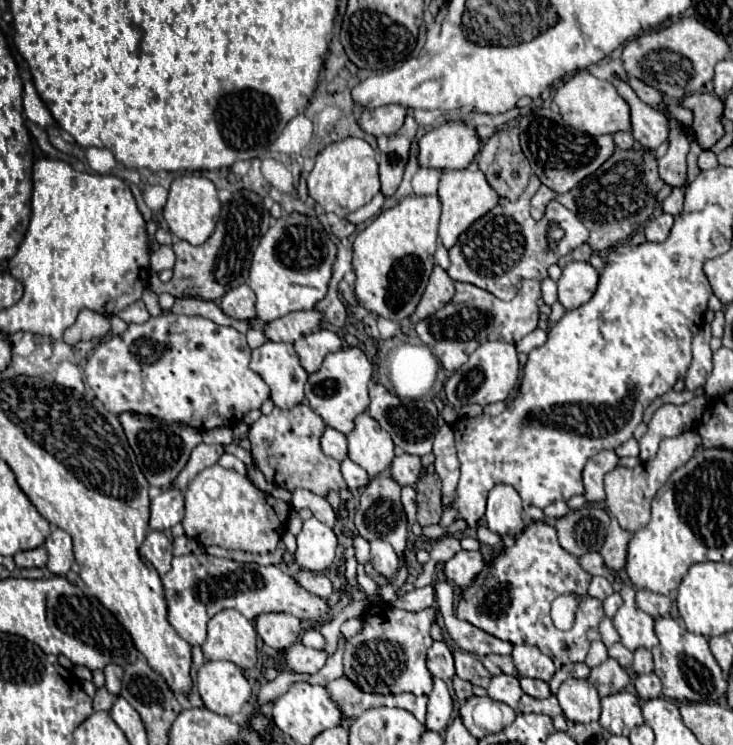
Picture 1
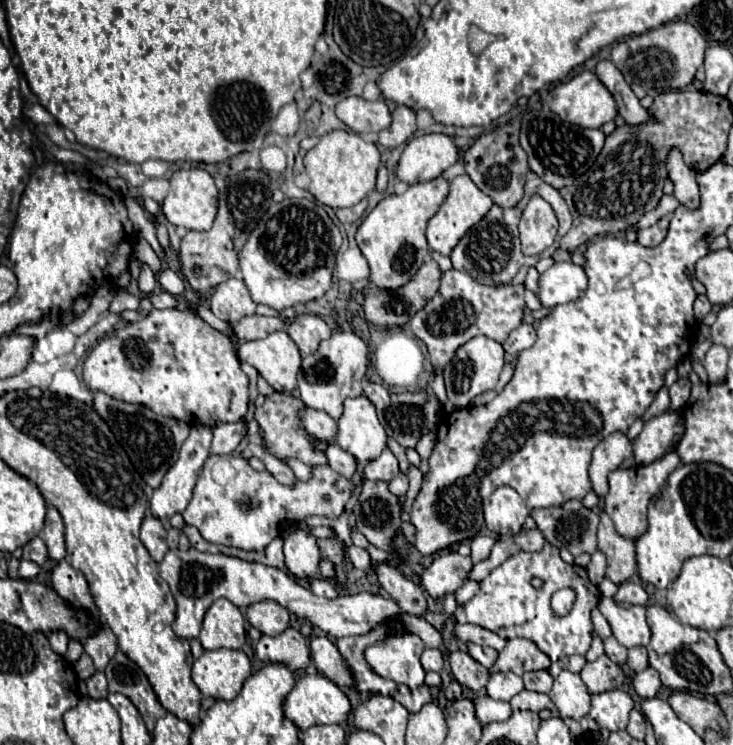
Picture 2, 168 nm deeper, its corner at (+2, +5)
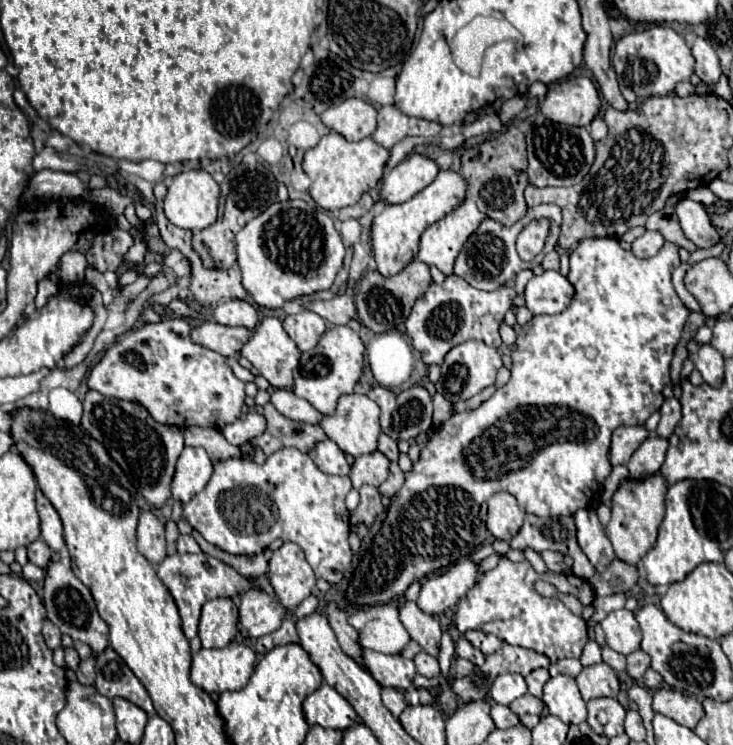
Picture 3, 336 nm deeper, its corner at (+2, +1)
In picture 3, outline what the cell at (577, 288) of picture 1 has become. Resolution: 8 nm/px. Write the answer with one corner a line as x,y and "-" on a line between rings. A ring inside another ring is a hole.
549,270
529,280
523,296
531,314
559,314
571,302
573,288
565,276

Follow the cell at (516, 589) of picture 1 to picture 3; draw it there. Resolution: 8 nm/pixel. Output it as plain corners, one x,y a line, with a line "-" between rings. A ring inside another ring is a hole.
501,558
499,564
493,570
487,570
475,582
475,586
457,602
457,614
455,614
457,630
465,634
465,630
481,628
485,632
495,634
495,630
491,628
491,620
505,620
505,622
513,620
513,624
509,624
509,634
497,632
497,636
503,636
503,640
507,640
509,644
541,652
549,656
551,662
557,662
561,658
579,658
583,644
587,642
585,620
575,616
559,598
541,596
535,590
537,580
545,580
553,584
561,594
573,594
575,598
579,598
581,604
591,604
595,598
591,586
585,580
569,576
569,584
567,584
565,574
553,574
553,572
537,574
529,562
517,564
507,558

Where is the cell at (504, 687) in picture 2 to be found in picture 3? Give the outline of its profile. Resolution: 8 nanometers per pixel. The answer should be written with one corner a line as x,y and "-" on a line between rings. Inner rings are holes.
503,674
491,686
491,698
497,704
511,704
515,698
527,694
527,684
521,674

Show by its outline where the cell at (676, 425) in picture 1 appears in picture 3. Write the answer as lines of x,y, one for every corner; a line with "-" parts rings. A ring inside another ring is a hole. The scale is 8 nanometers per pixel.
651,434
631,456
631,460
627,462
629,468
629,476
633,480
643,480
653,476
655,472
659,472
663,460
665,460
665,452
667,452
667,440

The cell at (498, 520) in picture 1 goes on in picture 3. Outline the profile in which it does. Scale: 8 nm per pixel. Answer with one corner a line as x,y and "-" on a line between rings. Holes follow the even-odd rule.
499,492
491,496
487,528
497,540
509,542
519,532
523,518
525,518
525,512
511,494

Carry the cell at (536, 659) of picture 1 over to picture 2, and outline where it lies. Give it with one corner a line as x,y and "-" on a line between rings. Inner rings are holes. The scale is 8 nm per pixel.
513,638
507,640
507,646
499,652
497,662
503,662
503,670
511,670
517,676
523,676
523,672
529,670
547,670
551,660
547,654
543,654
535,642
525,638

